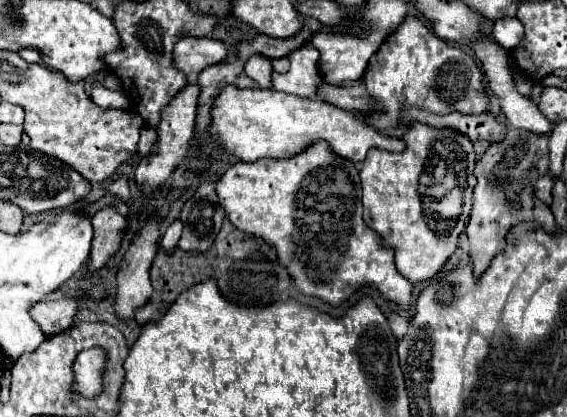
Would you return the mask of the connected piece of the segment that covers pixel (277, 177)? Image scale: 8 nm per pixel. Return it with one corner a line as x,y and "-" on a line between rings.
314,141
304,151
286,159
264,157
254,163
238,161
220,177
216,191
220,205
226,209
226,215
236,229
262,237
276,247
280,263
288,267
288,273
296,279
296,287
302,293
338,305
362,285
374,285
388,301
398,303
402,309
410,307
412,283
398,273
392,249
384,249
384,245
380,245
380,237
376,237
362,219
358,167
332,153
326,141

